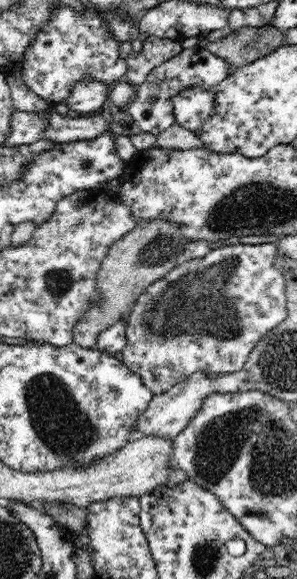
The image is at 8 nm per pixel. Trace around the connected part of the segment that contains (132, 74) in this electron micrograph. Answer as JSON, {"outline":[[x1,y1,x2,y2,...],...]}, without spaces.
{"outline":[[148,35,147,40,142,43,141,51,139,53,131,52,126,59,126,80,130,85,144,84,150,71,168,61,170,57,180,55,184,48,182,42]]}

